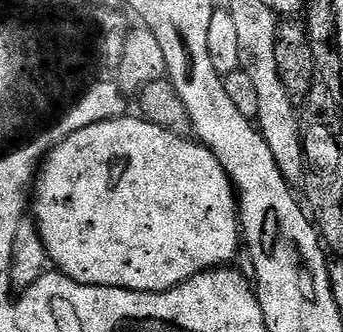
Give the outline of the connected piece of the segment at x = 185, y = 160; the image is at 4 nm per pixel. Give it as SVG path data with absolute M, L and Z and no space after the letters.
M125 117L102 121L98 125L78 129L70 133L70 137L66 137L61 143L55 144L44 156L38 168L38 174L35 176L36 193L34 189L34 198L30 203L33 211L31 214L46 245L51 266L59 274L91 287L117 287L123 291L145 291L146 293L169 291L187 283L195 275L201 275L203 271L224 269L231 264L228 262L235 257L236 250L241 250L242 247L238 200L228 174L222 169L222 165L218 165L218 157L214 157L210 149L206 149L200 142L193 141L191 138L175 135L158 125L148 123L143 117L135 118Z

